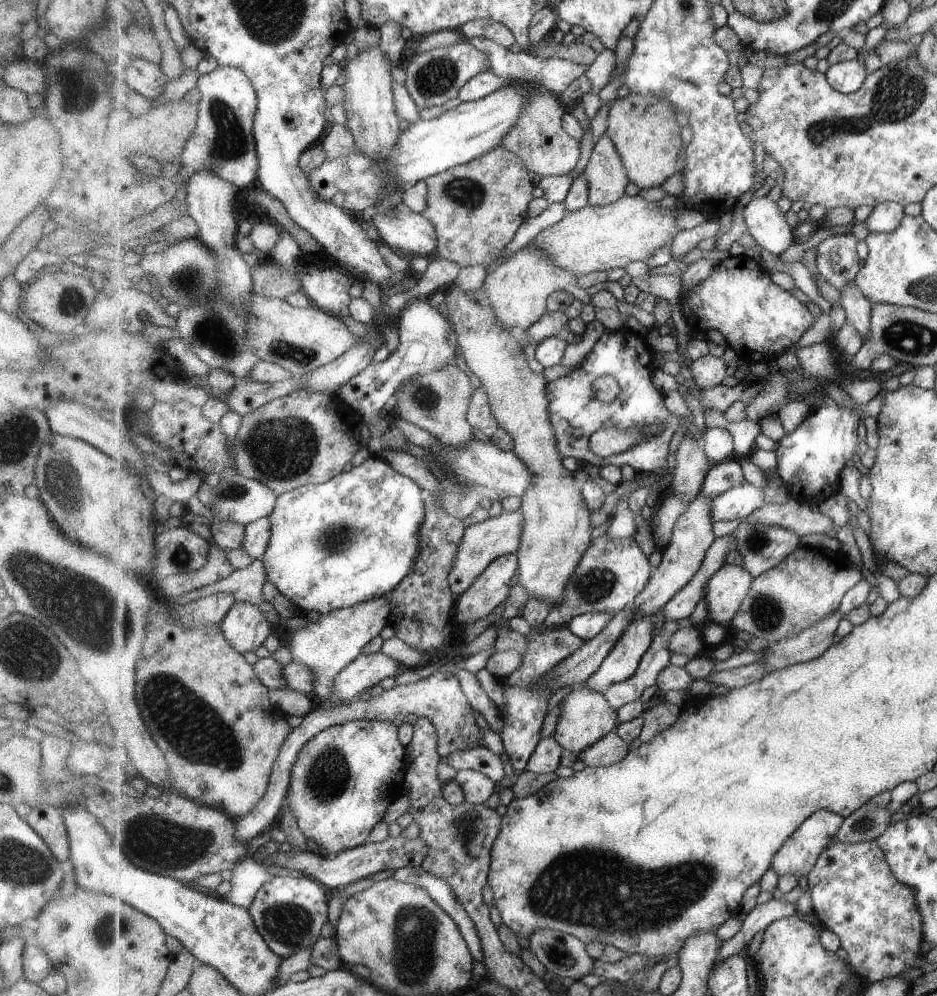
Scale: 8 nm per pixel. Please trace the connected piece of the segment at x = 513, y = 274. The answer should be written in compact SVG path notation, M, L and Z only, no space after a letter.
M533 246L515 252L494 272L488 274L484 287L487 288L491 308L501 320L501 324L519 334L529 330L546 315L547 298L554 295L555 291L569 292L583 304L591 304L593 298L591 292L579 286L578 276L561 266L555 266L555 262L543 250Z

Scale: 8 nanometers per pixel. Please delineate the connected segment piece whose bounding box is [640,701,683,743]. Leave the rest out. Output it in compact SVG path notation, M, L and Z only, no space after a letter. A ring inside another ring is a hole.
M664 701L653 708L649 708L641 713L643 716L643 731L641 732L640 741L649 742L653 740L657 734L665 732L667 728L671 728L677 722L683 708L677 708L673 704Z

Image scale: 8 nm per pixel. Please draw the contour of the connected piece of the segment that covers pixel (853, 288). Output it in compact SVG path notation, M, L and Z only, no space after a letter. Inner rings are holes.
M849 282L845 286L845 290L842 290L842 308L847 314L847 321L851 322L861 338L863 338L863 344L869 344L869 340L873 340L873 308L869 298L866 298L861 292L861 288L854 282Z

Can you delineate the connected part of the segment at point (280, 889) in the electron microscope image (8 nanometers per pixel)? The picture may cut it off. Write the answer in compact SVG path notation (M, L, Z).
M273 876L273 880L263 884L257 892L249 912L261 936L279 957L287 960L305 948L312 949L322 938L321 930L329 922L329 900L332 897L325 887L311 876Z

